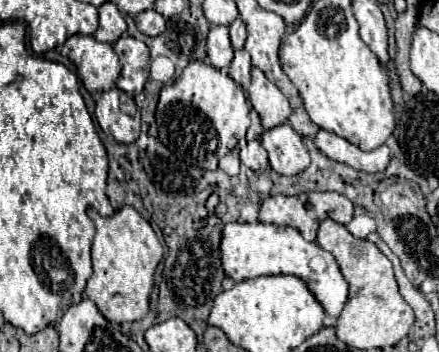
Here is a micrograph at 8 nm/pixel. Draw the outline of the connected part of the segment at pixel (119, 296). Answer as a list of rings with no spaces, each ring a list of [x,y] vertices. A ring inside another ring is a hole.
[[[123,206],[119,212],[115,212],[111,218],[103,218],[95,208],[87,208],[89,218],[95,222],[95,238],[93,238],[93,248],[91,248],[91,256],[93,256],[93,276],[87,282],[85,294],[97,304],[97,308],[101,310],[101,314],[109,320],[109,322],[135,322],[147,316],[149,312],[149,296],[151,290],[155,286],[155,270],[157,264],[163,258],[163,246],[157,238],[157,234],[153,232],[151,224],[133,208],[133,206]]]

